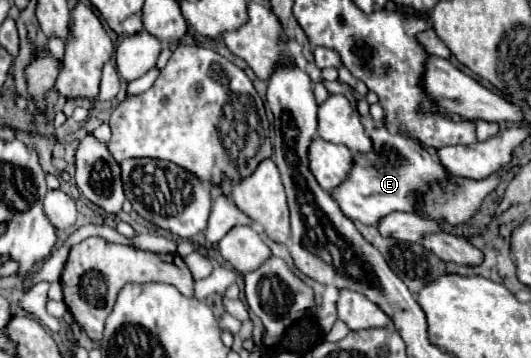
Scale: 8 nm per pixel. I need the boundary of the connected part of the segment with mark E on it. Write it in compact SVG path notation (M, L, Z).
M374 129L370 133L372 151L354 155L352 169L344 183L332 189L332 197L336 199L340 211L348 215L348 219L376 227L380 219L394 211L420 213L418 199L430 189L432 183L440 183L448 177L448 171L430 157L420 143L402 137L398 133L390 133L388 129Z

